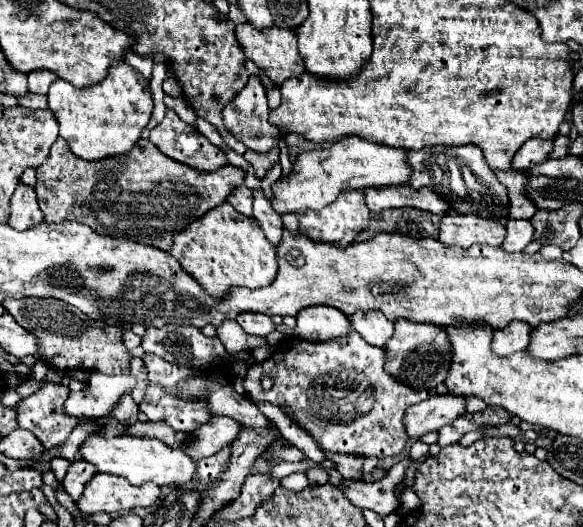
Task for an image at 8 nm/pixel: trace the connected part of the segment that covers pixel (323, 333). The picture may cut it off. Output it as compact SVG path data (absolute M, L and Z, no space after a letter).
M308 307L296 315L294 335L306 341L328 341L346 337L352 325L348 315L332 307Z

